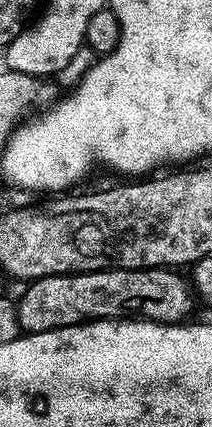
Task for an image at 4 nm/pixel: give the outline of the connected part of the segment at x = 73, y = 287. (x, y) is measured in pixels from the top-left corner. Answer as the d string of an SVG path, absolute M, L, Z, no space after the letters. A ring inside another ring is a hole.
M173 267L163 269L100 269L90 273L60 273L39 277L24 286L25 294L17 301L19 323L25 333L42 333L68 325L83 325L86 321L129 319L136 315L146 321L181 323L195 305L195 290L188 280L180 277Z

